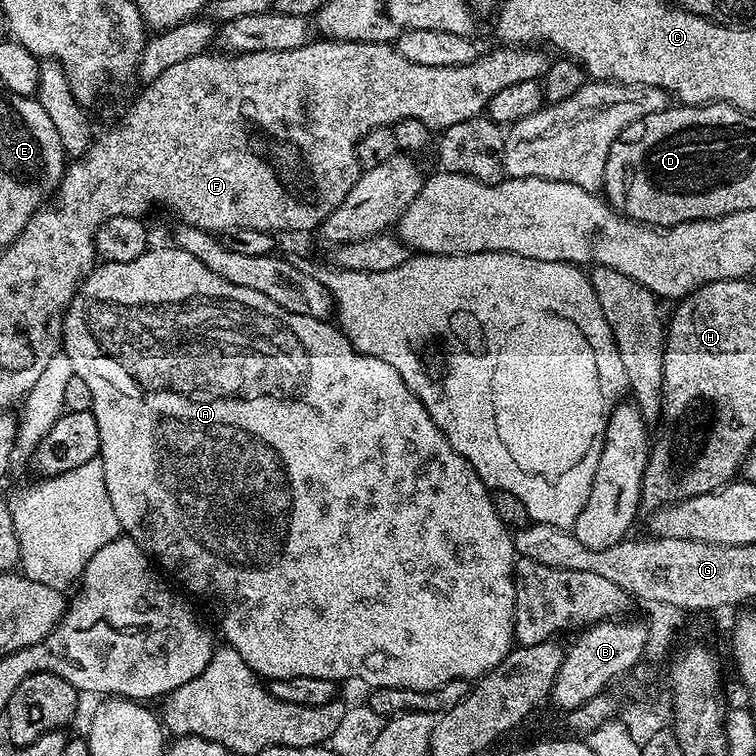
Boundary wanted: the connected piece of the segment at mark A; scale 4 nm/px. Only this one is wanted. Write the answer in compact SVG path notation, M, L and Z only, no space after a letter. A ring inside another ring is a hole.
M152 246L130 262L114 262L113 264L104 262L89 271L74 294L74 298L68 303L68 309L64 311L62 350L70 358L70 366L75 379L81 380L88 387L89 394L92 395L90 411L98 422L100 444L108 444L108 440L112 440L112 448L108 448L108 452L116 452L116 436L140 436L140 444L144 444L144 448L136 448L136 452L140 452L140 460L148 460L148 464L144 464L144 468L148 468L148 476L136 476L136 480L148 480L148 484L140 484L140 488L148 488L148 492L152 492L148 500L152 500L152 504L156 504L156 508L160 508L160 512L164 512L164 516L168 516L168 520L172 520L172 524L180 528L180 540L184 540L184 544L180 544L180 548L184 548L184 564L176 564L176 572L180 572L179 583L183 587L188 587L194 595L201 596L216 611L216 616L220 619L220 632L224 635L223 643L227 647L238 650L238 654L246 662L246 666L250 666L252 672L268 682L305 676L306 678L330 678L337 682L361 680L362 683L372 688L398 686L410 690L434 690L446 682L455 680L475 681L485 672L494 670L494 666L498 666L498 662L507 658L508 653L514 647L516 635L514 630L514 610L516 609L514 573L518 557L512 541L513 533L508 525L502 522L502 518L498 518L492 505L492 492L488 485L482 482L482 478L478 478L470 462L452 449L450 442L442 434L442 430L438 430L434 418L430 418L426 406L422 406L422 402L408 389L406 382L402 382L402 374L398 374L394 366L389 366L380 358L363 356L357 352L339 327L335 323L327 324L328 322L327 319L319 316L294 314L290 310L282 310L282 306L266 298L266 294L258 294L258 290L250 290L246 286L234 286L234 282L226 282L226 278L214 274L214 270L198 262L194 254L186 254L186 250L175 246L169 246L169 248Z

